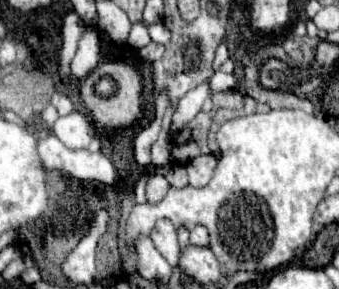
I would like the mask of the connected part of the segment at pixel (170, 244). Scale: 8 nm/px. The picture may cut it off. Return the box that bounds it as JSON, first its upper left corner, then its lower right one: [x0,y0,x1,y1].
[151,220,179,264]

